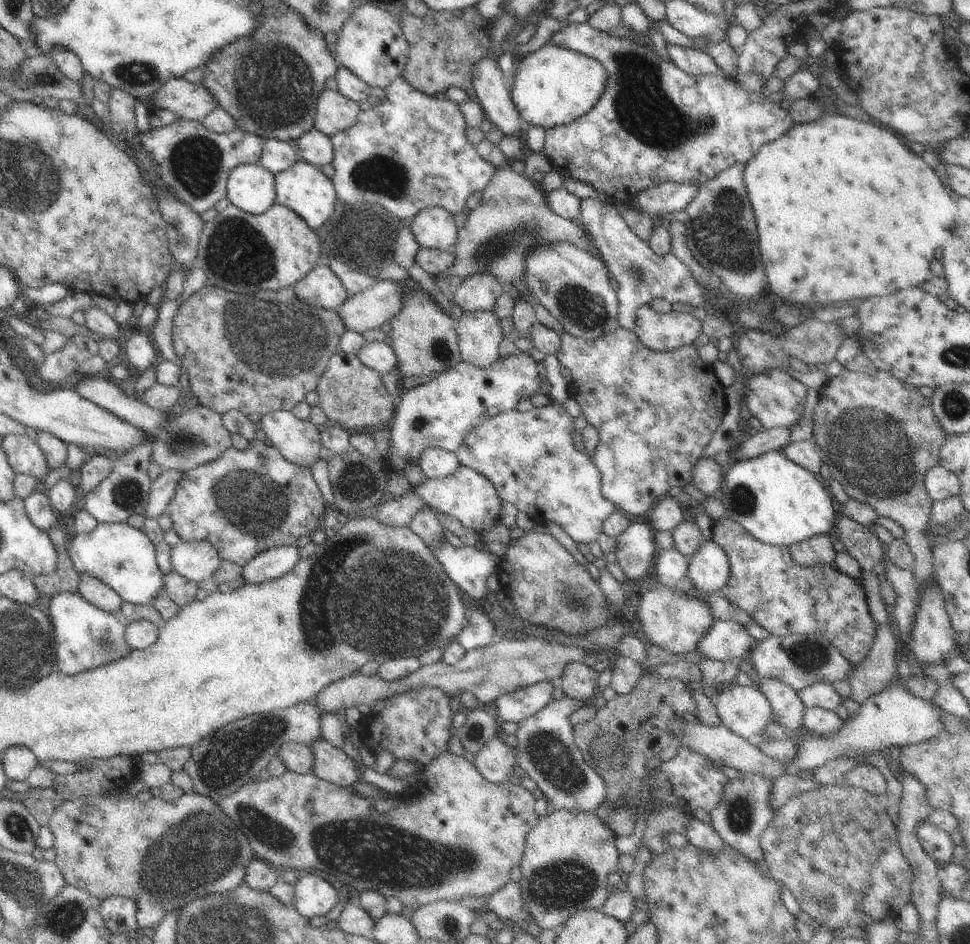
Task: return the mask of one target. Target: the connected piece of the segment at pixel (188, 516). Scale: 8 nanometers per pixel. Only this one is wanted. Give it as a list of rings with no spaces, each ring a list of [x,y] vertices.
[[[252,439],[248,448],[239,451],[232,446],[214,462],[189,470],[178,483],[174,498],[168,506],[172,527],[182,541],[209,540],[222,560],[246,566],[262,551],[296,545],[300,536],[311,536],[322,527],[326,503],[312,477],[310,467],[301,467],[290,462],[276,448],[262,440]]]

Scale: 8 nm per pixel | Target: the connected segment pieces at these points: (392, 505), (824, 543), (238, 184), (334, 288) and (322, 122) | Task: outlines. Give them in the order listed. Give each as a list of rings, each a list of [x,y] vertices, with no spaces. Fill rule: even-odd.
[[[410,490],[401,497],[388,499],[380,503],[370,514],[378,522],[394,527],[408,527],[414,515],[424,507],[430,507],[414,492]]]
[[[818,535],[790,548],[791,557],[803,567],[832,565],[836,558],[829,535]]]
[[[259,163],[238,165],[226,185],[228,200],[250,214],[264,214],[275,203],[275,175]]]
[[[316,265],[294,286],[296,296],[306,304],[324,310],[338,308],[347,298],[347,290],[330,265]]]
[[[325,88],[319,96],[314,128],[333,137],[354,126],[360,111],[359,103],[342,96],[338,91]]]

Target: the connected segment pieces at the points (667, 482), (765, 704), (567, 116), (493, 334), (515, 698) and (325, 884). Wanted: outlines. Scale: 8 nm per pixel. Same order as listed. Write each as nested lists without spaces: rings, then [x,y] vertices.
[[[618,327],[613,333],[594,340],[584,340],[573,337],[570,333],[561,333],[561,345],[555,354],[558,360],[570,369],[571,380],[568,382],[570,396],[580,404],[581,414],[589,425],[592,425],[599,434],[599,439],[592,455],[592,462],[600,471],[602,477],[601,491],[605,499],[611,500],[615,506],[626,513],[631,519],[642,518],[648,515],[656,502],[666,495],[674,486],[686,486],[692,480],[691,470],[695,462],[702,456],[704,449],[711,443],[717,428],[723,423],[727,413],[727,396],[725,387],[718,381],[711,364],[706,364],[698,355],[694,345],[688,345],[671,351],[655,351],[648,348],[633,331],[632,328]]]
[[[733,683],[722,688],[713,701],[722,724],[745,739],[760,734],[771,721],[771,704],[758,686]]]
[[[549,42],[542,45],[539,50],[522,56],[520,62],[517,63],[517,74],[511,97],[518,109],[519,116],[530,127],[540,125],[549,129],[560,125],[566,126],[588,114],[604,94],[609,77],[608,71],[600,61],[572,49],[551,45]]]
[[[493,308],[463,313],[456,327],[462,361],[487,367],[500,357],[499,346],[505,334]]]
[[[542,681],[499,696],[491,706],[493,714],[506,722],[520,722],[540,712],[550,701],[557,681]]]
[[[305,872],[294,887],[295,899],[292,904],[303,917],[313,919],[327,915],[339,902],[332,880],[327,881],[316,874]]]

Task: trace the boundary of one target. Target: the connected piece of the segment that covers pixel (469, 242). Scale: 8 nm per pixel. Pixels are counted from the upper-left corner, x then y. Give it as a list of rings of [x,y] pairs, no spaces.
[[[506,166],[495,169],[495,173],[492,175],[488,186],[482,191],[482,194],[481,203],[474,210],[467,210],[468,221],[464,228],[459,231],[456,244],[452,246],[456,257],[455,266],[447,273],[438,275],[446,276],[447,281],[450,276],[454,275],[460,276],[464,280],[468,275],[490,271],[497,276],[497,279],[502,282],[505,289],[510,289],[512,280],[523,280],[523,260],[525,259],[523,256],[525,252],[540,243],[568,241],[590,252],[590,254],[597,254],[582,224],[554,214],[547,203],[546,195],[540,192],[539,185],[533,184],[528,178],[518,174],[518,172],[514,172],[511,168]]]

